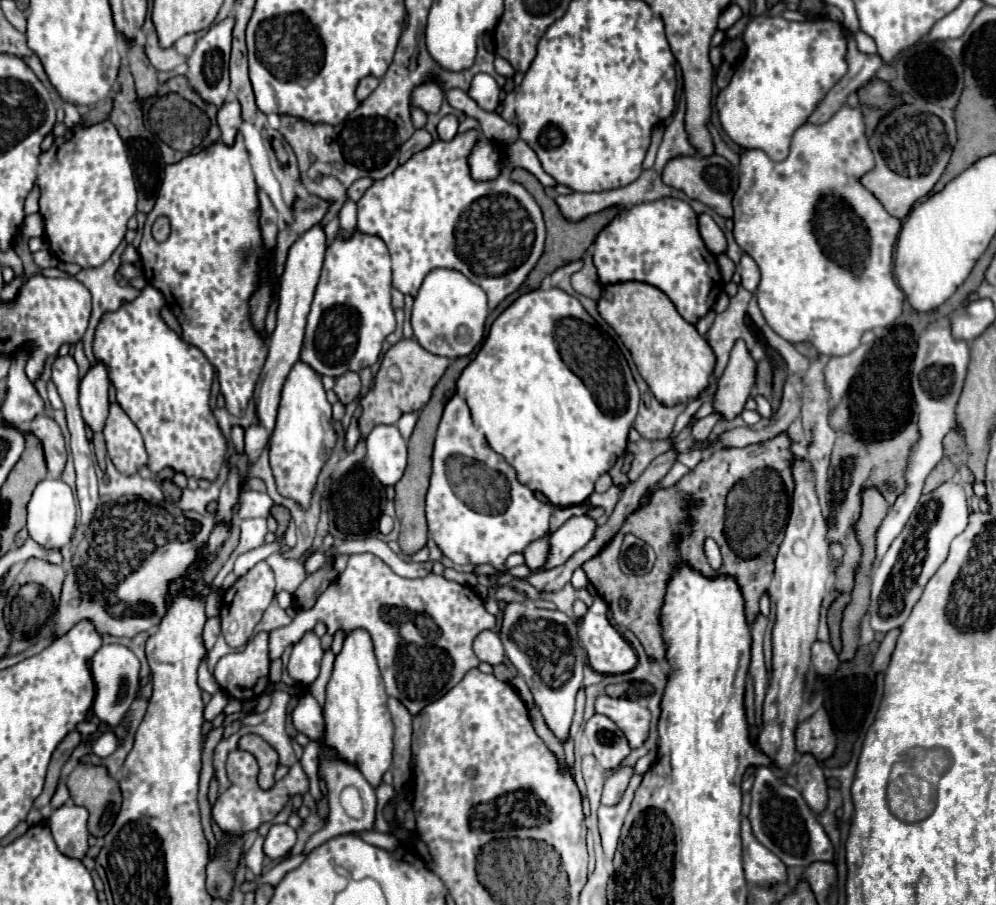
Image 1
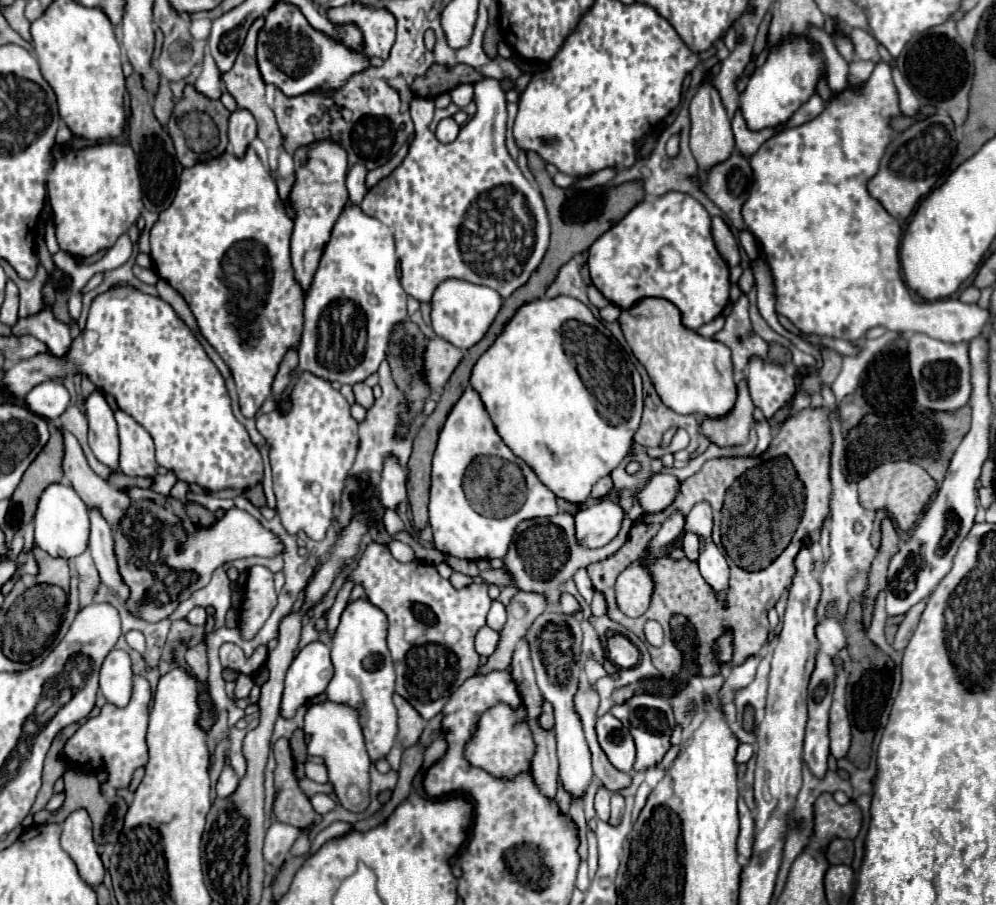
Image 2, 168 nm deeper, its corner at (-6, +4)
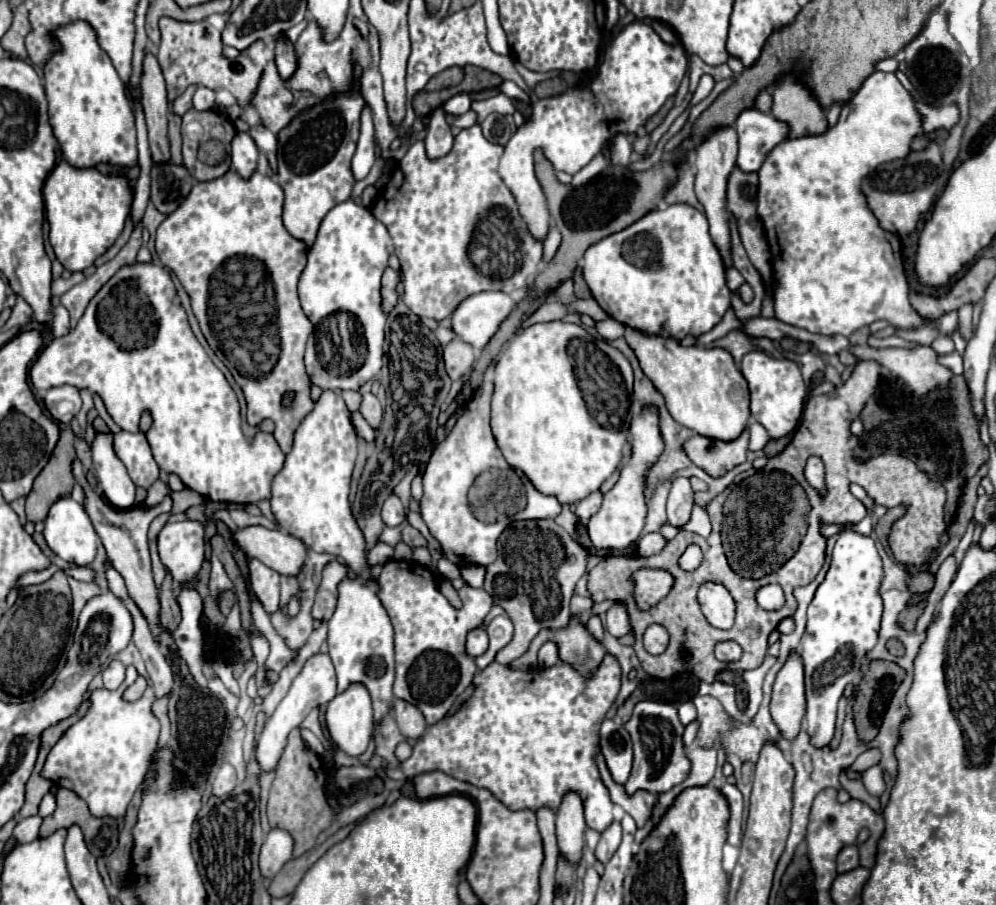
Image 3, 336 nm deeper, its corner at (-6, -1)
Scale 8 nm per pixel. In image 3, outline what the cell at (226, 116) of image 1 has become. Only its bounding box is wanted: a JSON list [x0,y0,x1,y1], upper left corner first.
[232,132,258,178]

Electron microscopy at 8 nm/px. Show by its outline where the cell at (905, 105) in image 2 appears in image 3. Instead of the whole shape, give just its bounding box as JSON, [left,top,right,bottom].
[913,98,958,132]

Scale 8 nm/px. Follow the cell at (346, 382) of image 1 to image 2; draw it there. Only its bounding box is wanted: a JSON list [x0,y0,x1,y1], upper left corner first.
[354,383,374,407]

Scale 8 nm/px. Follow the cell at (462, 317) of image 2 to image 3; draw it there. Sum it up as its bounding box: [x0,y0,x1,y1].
[452,292,516,350]

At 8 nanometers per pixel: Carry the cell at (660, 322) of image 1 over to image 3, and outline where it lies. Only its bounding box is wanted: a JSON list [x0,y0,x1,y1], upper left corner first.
[624,326,748,440]

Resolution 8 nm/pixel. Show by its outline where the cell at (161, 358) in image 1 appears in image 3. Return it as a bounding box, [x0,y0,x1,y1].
[30,264,284,504]

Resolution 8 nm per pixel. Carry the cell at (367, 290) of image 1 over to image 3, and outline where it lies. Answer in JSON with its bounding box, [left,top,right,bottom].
[300,200,394,390]

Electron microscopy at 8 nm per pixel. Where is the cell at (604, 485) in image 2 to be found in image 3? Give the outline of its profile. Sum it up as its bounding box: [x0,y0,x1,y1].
[576,490,602,520]

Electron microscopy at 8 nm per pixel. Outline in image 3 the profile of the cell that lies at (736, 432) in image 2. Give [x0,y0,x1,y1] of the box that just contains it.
[684,430,748,476]

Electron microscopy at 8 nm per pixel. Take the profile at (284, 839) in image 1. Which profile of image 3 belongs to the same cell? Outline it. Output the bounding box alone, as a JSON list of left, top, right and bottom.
[260,830,292,878]

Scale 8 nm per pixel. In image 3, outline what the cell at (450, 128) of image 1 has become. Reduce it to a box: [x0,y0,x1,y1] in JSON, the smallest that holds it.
[426,108,454,158]

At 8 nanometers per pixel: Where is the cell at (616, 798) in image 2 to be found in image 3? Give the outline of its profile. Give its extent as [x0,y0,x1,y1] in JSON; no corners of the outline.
[594,820,622,864]

